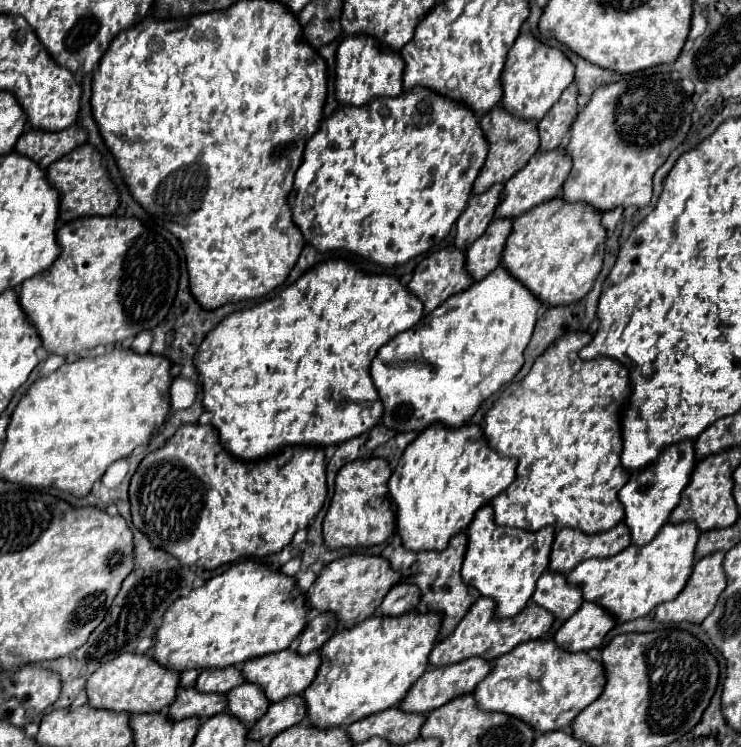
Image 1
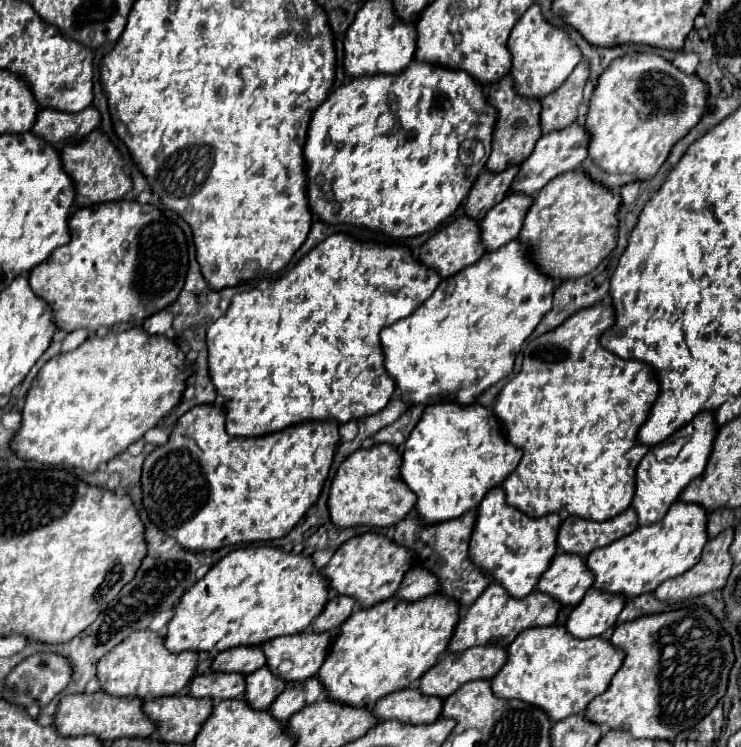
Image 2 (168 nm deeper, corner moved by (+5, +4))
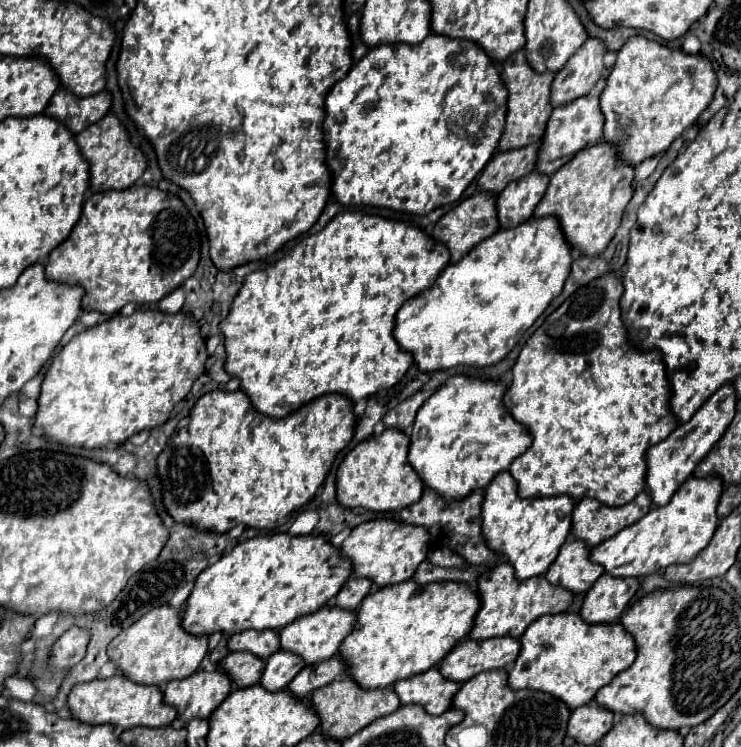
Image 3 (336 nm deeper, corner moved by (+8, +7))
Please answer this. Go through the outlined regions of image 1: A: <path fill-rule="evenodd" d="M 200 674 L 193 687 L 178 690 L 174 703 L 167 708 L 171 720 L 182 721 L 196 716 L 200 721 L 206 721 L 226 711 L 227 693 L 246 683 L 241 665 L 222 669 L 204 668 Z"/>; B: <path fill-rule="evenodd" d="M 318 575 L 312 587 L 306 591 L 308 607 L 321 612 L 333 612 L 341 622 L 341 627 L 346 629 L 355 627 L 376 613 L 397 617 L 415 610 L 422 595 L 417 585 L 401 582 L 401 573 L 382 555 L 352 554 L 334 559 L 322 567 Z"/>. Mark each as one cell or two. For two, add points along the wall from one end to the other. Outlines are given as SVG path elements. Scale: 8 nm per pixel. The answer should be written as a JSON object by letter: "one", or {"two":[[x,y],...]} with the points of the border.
{"A":{"two":[[194,685],[200,692],[224,692],[226,694]]},"B":{"two":[[400,582],[395,584],[386,593],[380,602],[379,612]]}}

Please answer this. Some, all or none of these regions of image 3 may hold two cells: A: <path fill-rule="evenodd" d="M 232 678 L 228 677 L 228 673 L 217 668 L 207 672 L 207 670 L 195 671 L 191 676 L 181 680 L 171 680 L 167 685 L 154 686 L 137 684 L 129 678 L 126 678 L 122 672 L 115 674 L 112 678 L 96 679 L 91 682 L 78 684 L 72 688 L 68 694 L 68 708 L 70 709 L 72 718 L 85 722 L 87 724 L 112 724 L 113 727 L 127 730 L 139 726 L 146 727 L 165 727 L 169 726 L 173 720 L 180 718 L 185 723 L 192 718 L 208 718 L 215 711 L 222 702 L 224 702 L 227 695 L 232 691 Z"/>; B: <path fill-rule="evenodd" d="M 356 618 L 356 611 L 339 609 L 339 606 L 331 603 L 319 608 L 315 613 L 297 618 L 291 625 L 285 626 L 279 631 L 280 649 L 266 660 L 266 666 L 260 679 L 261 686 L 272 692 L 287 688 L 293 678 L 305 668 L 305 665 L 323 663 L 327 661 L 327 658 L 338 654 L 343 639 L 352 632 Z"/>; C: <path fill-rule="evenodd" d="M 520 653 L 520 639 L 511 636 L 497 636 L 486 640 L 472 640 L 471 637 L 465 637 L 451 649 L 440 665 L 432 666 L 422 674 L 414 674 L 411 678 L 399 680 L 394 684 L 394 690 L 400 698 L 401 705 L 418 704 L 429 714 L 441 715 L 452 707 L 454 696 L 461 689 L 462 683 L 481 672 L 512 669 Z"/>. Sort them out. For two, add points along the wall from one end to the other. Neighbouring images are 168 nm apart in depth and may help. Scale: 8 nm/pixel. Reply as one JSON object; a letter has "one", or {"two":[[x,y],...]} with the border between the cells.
{"A":{"two":[[163,686],[161,689],[163,700],[177,710],[178,717]]},"B":{"two":[[280,649],[296,653],[304,665]]},"C":{"two":[[438,666],[438,670],[447,679],[461,683]]}}

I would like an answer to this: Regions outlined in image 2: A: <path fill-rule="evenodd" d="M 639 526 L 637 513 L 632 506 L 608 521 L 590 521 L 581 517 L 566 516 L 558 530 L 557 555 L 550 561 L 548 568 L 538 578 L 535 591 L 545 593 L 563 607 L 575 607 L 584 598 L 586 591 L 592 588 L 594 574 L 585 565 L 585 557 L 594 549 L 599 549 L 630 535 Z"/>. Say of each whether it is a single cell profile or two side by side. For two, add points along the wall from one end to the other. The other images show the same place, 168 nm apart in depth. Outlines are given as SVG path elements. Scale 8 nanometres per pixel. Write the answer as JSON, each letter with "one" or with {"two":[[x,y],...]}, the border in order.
{"A":{"two":[[558,551],[574,553],[584,558]]}}

